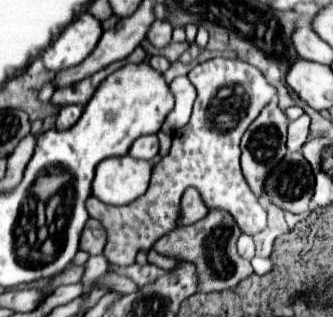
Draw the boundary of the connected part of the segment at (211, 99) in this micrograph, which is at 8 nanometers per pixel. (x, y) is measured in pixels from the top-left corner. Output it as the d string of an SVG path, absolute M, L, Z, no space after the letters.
M211 58L201 62L189 72L189 80L197 88L191 120L173 134L169 154L153 166L149 190L127 206L111 206L95 196L87 200L89 216L101 220L107 230L107 246L103 254L115 266L131 266L143 246L153 246L161 236L179 226L179 202L189 186L203 194L209 210L229 210L247 234L257 234L267 224L267 214L261 202L257 202L259 198L243 178L239 164L239 140L249 124L271 102L277 90L257 68L239 58Z

